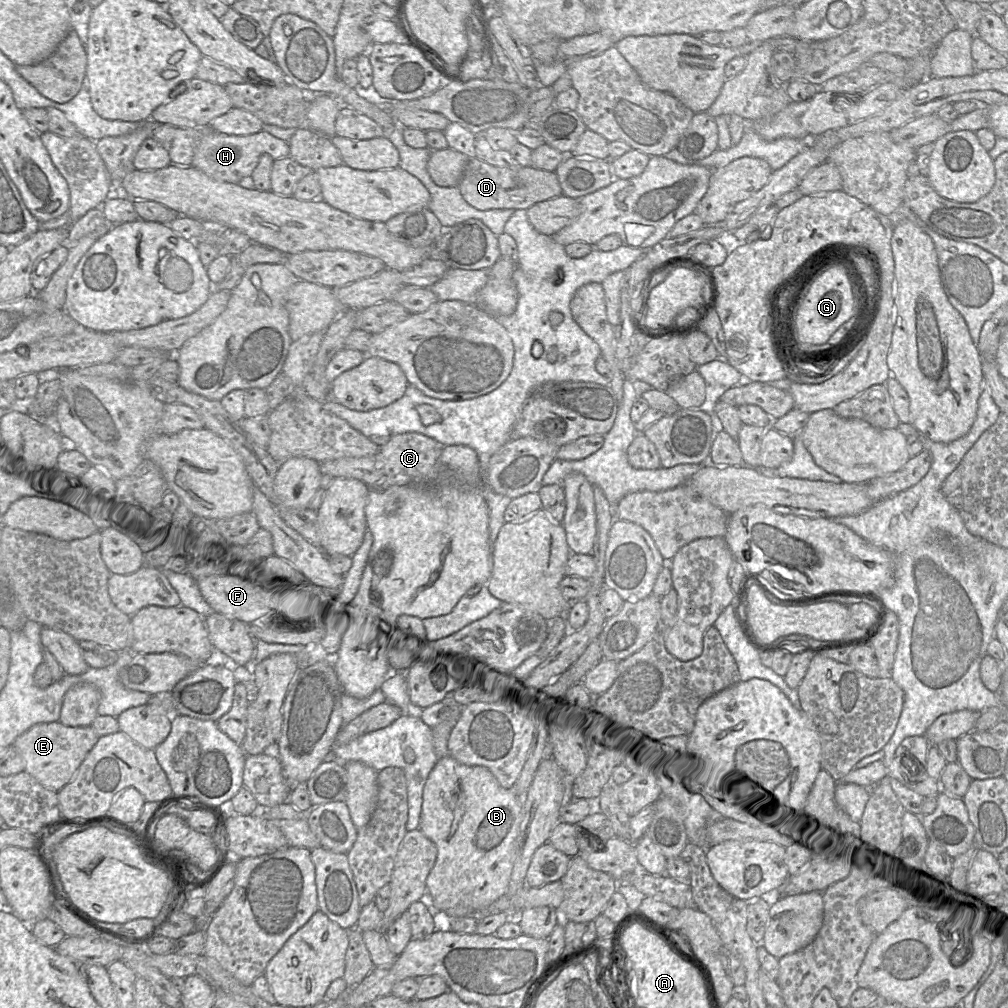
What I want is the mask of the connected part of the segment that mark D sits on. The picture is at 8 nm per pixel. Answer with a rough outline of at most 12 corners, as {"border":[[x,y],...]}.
{"border":[[469,160],[458,187],[478,210],[562,195],[555,171]]}

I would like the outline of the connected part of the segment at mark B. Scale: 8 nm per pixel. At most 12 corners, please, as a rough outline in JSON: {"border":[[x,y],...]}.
{"border":[[438,758],[418,827],[434,911],[485,910],[521,850],[522,798]]}

